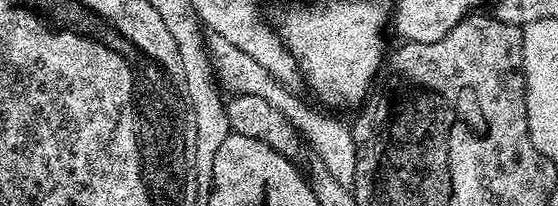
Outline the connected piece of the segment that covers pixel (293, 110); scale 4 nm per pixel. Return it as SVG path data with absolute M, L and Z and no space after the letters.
M214 32L205 34L205 43L207 45L207 55L210 59L212 71L215 73L217 86L223 92L230 95L248 95L262 97L269 102L274 109L277 109L287 120L290 120L297 132L300 133L301 140L312 149L311 154L322 161L331 174L343 184L351 186L354 179L354 170L357 165L357 147L354 145L354 139L351 128L325 113L310 107L302 98L291 88L280 83L268 70L262 68L262 65L252 57L243 53L242 49L233 45L226 37Z

